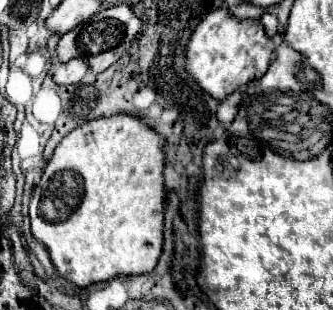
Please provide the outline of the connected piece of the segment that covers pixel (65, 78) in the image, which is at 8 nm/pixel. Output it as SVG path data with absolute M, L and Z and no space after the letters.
M75 58L75 60L63 62L53 72L53 82L55 84L65 84L65 86L77 84L85 76L87 70L89 70L89 66L85 66L85 60L83 58Z

